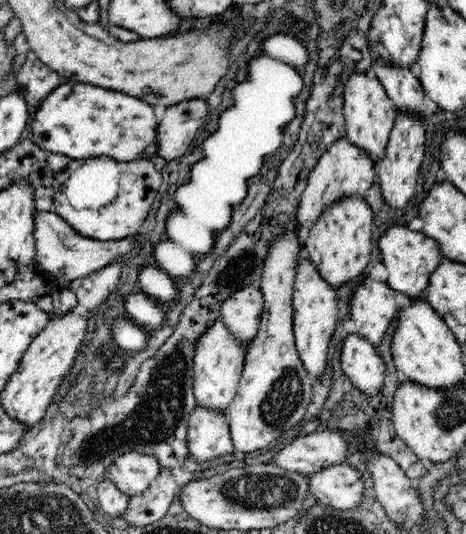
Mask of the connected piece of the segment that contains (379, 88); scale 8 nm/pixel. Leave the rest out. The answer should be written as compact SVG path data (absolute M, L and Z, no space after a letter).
M354 73L346 81L343 102L343 115L345 117L345 137L353 146L358 146L365 156L368 156L374 164L380 162L386 156L388 140L397 112L392 99L378 79L368 78L364 73Z

